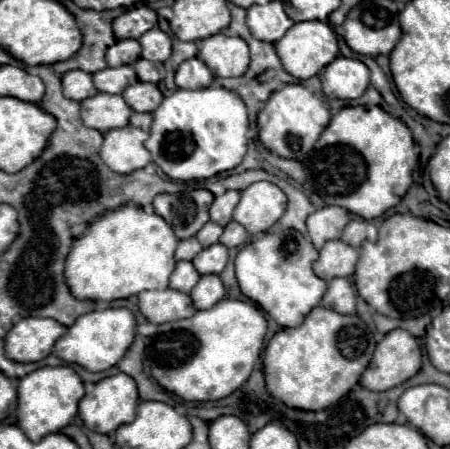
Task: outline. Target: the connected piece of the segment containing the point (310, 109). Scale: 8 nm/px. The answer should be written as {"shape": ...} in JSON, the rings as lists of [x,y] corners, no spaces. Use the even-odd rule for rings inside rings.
{"shape":[[[286,84],[284,88],[276,90],[264,108],[258,112],[258,140],[274,154],[282,158],[304,160],[306,154],[312,150],[314,142],[330,122],[328,104],[322,98],[316,98],[310,90],[302,84]]]}

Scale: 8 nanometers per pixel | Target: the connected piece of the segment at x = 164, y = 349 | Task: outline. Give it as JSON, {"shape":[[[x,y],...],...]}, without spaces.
{"shape":[[[224,298],[210,310],[196,312],[186,320],[160,324],[156,330],[148,346],[154,380],[184,400],[208,402],[226,398],[246,384],[264,346],[266,318],[252,302]]]}

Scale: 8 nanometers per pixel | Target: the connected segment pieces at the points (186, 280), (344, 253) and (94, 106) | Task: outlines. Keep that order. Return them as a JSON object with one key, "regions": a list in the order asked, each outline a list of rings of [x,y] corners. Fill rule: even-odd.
{"regions":[[[[178,262],[176,270],[170,276],[170,288],[180,292],[190,292],[198,280],[200,280],[200,274],[196,272],[192,262]]],[[[330,240],[320,248],[320,256],[314,262],[314,274],[326,282],[332,278],[350,278],[358,262],[358,250],[342,240]]],[[[98,92],[92,98],[86,98],[82,104],[82,122],[88,128],[100,130],[102,134],[110,128],[122,128],[132,116],[132,108],[124,102],[120,94]]]]}

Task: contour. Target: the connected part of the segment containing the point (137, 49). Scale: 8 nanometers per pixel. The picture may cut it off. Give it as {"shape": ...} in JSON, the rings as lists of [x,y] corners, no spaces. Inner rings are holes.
{"shape":[[[118,40],[114,46],[106,52],[108,66],[124,66],[134,64],[142,54],[142,46],[138,40]]]}

